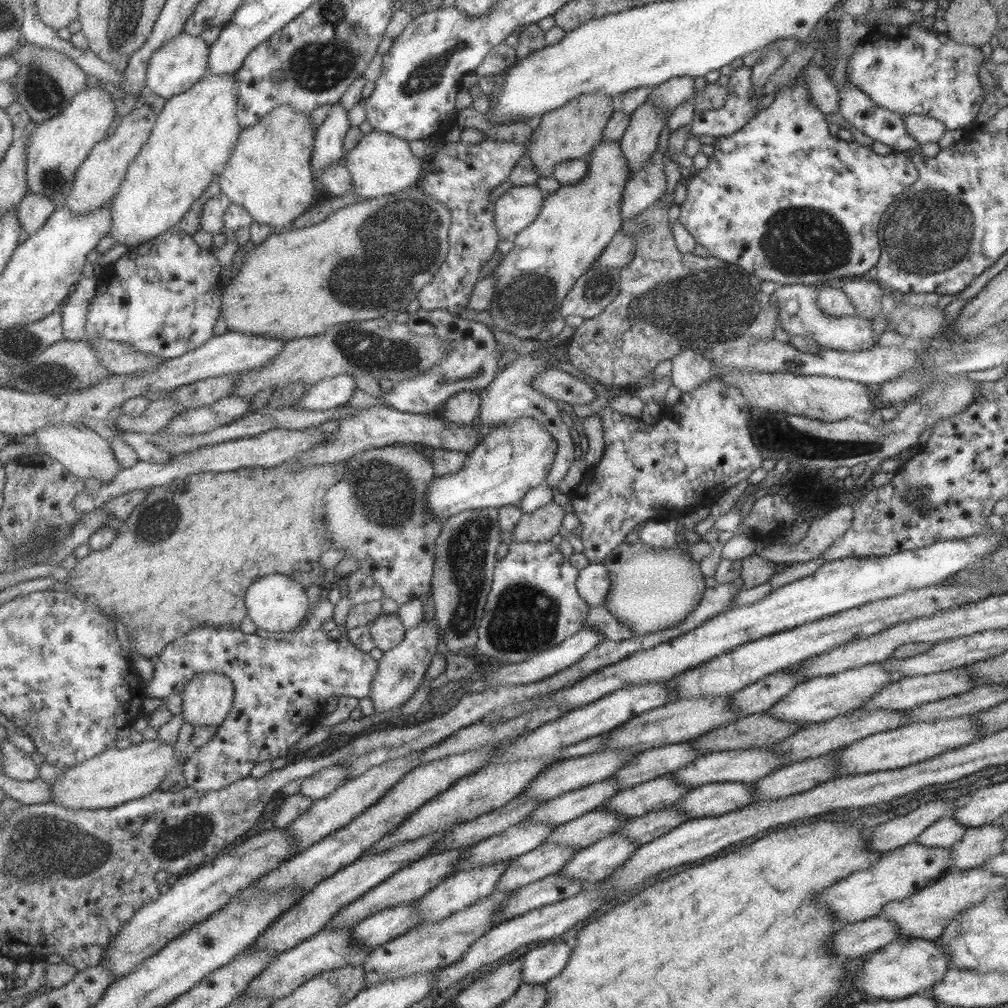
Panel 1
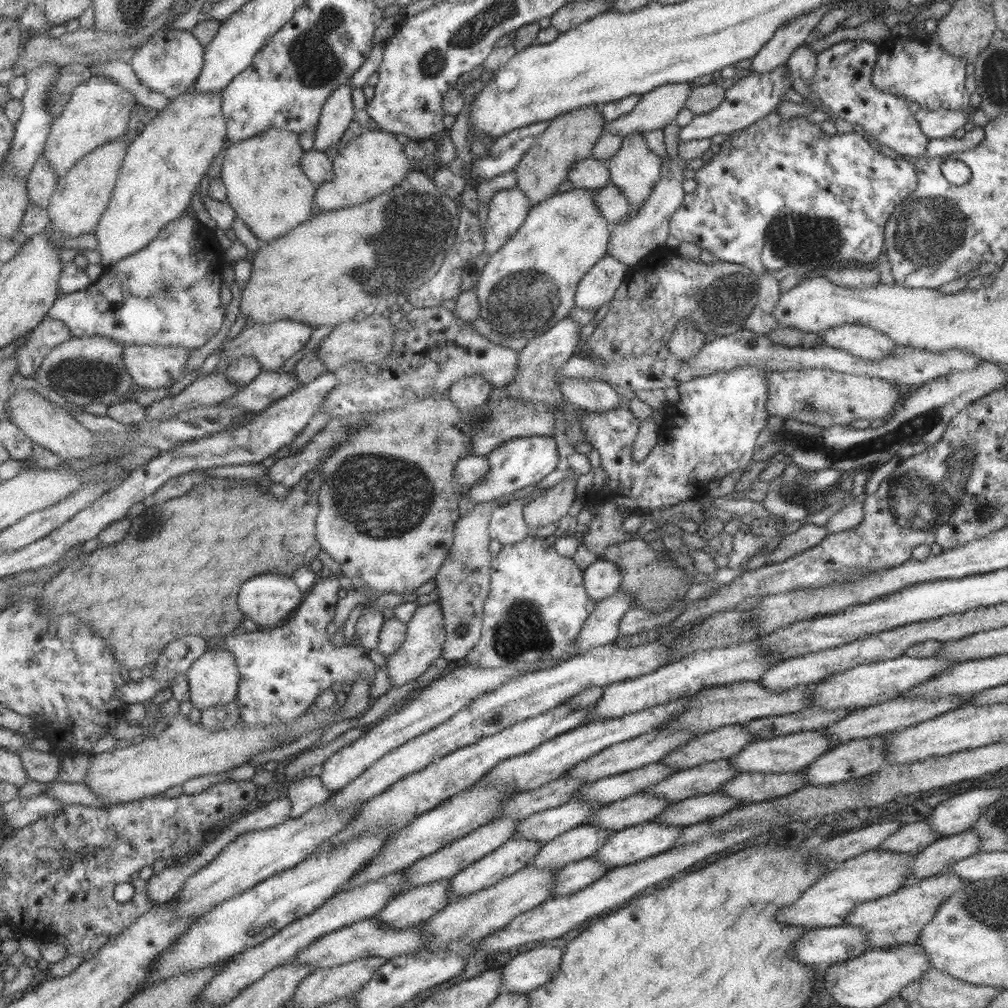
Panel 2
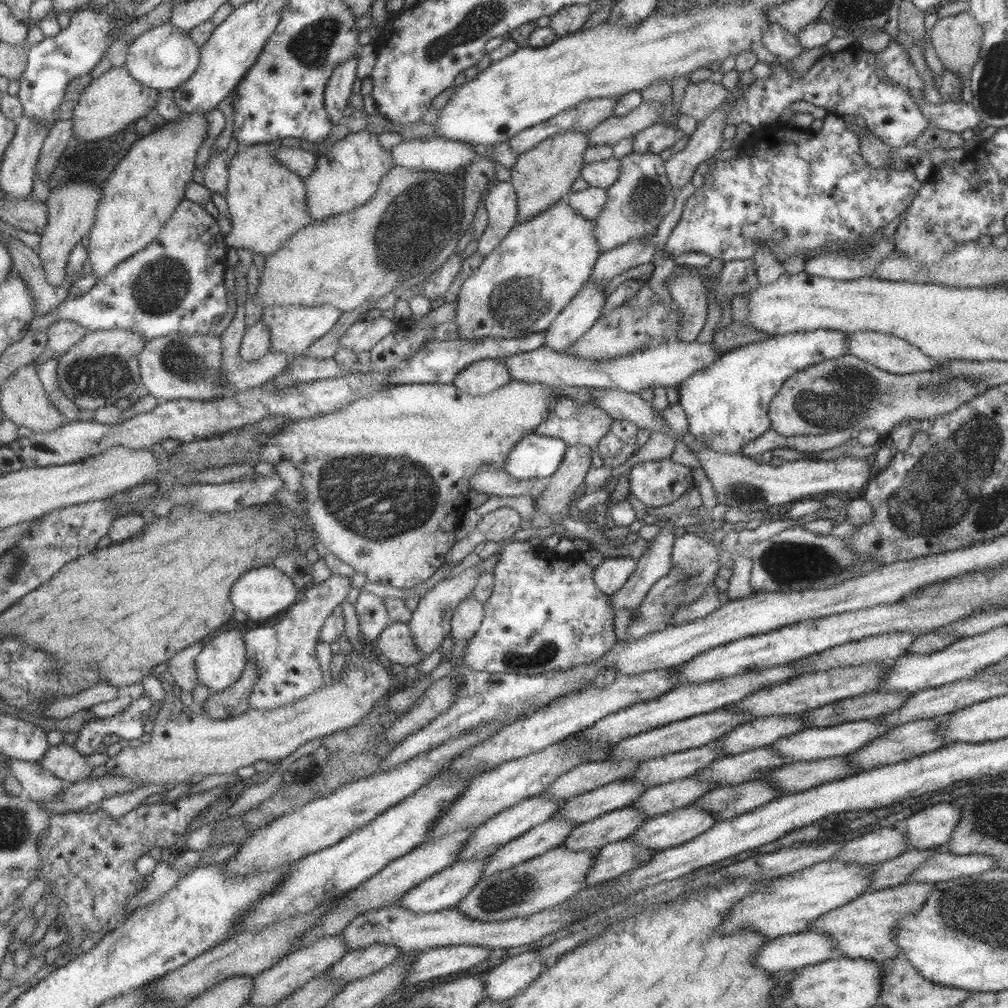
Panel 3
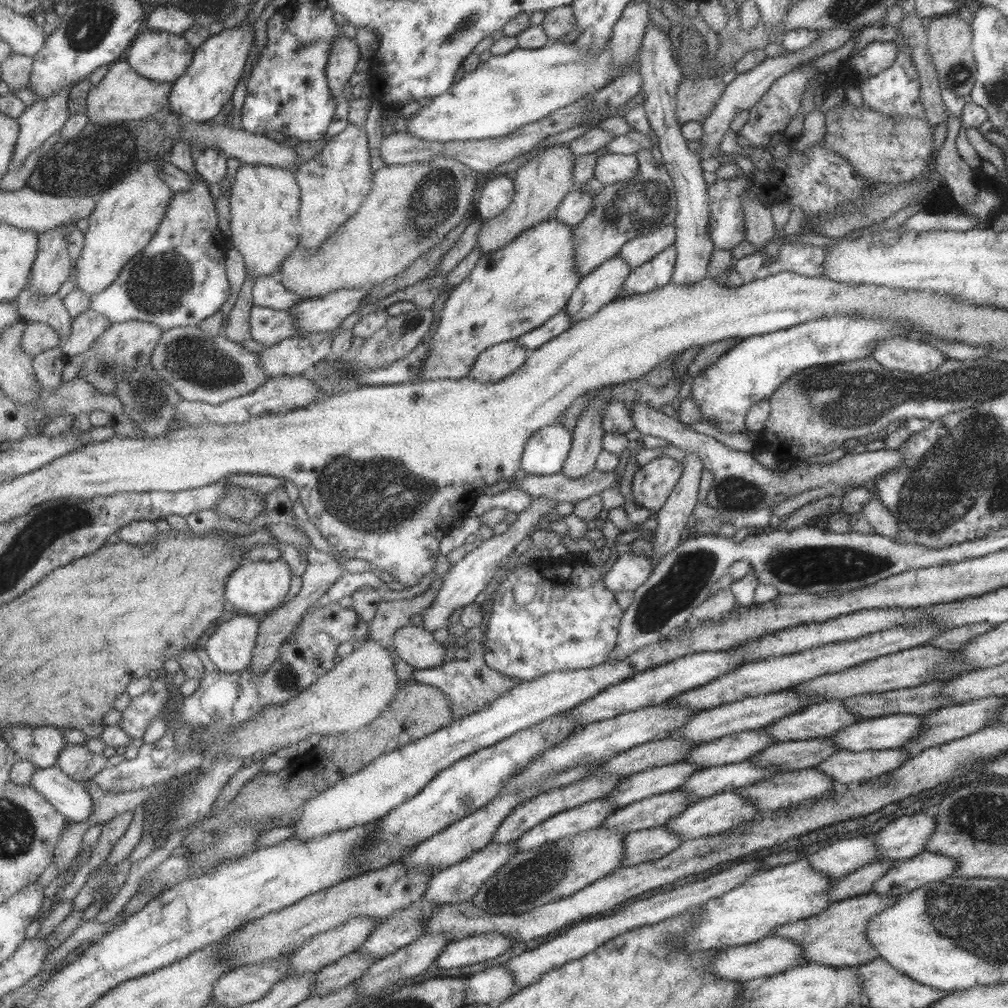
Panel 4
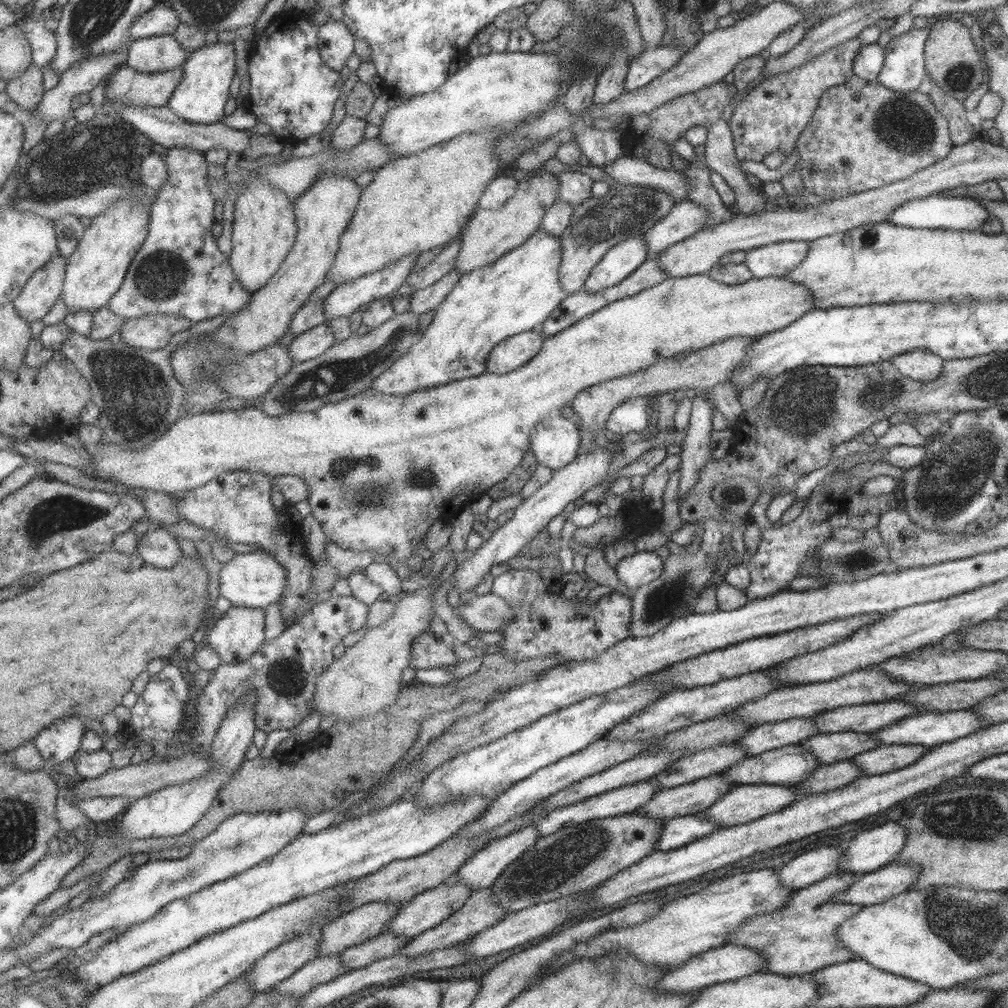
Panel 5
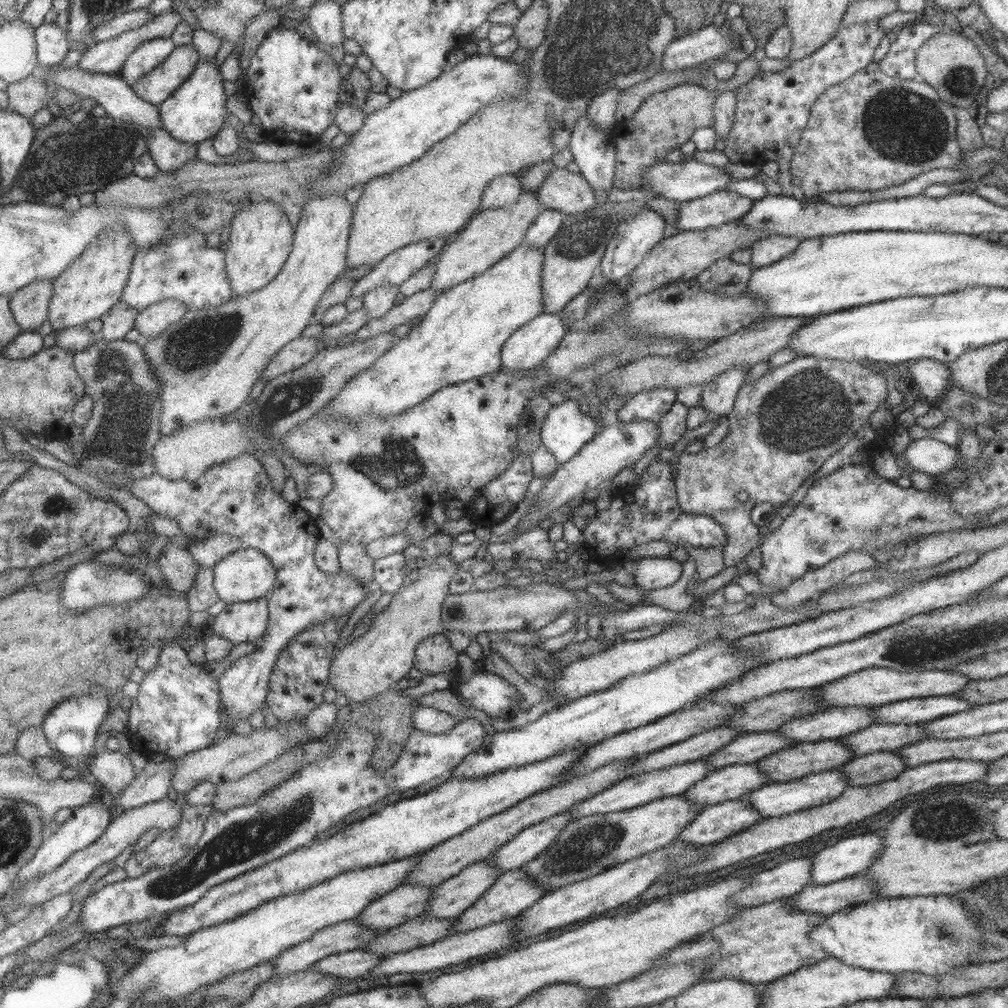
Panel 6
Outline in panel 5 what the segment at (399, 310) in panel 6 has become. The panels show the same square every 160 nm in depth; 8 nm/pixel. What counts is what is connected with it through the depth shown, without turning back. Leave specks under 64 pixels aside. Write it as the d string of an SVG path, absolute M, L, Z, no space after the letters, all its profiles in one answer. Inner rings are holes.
M449 271L444 274L437 282L433 282L429 286L423 287L415 292L409 298L409 312L415 314L423 314L443 302L447 293L455 286L459 280L460 274L457 271Z

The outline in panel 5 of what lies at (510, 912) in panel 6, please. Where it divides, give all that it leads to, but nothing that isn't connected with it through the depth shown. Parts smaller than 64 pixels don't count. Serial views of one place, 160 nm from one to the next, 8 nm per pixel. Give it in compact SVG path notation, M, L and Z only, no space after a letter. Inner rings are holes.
M490 887L483 888L472 892L467 901L455 910L451 916L443 920L436 927L427 929L420 935L414 936L405 946L399 949L398 954L403 956L417 956L418 954L425 954L426 952L433 952L439 948L447 948L452 944L464 942L470 939L477 932L482 931L484 928L489 928L493 924L503 920L506 914L495 905L495 898L492 896Z

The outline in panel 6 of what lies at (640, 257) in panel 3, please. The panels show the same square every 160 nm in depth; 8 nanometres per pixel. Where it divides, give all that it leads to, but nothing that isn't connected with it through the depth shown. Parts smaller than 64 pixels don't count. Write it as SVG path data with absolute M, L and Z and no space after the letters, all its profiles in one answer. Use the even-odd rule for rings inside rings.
M725 189L678 203L676 231L670 230L670 232L698 231L741 219L749 212L752 202L749 197L743 197Z

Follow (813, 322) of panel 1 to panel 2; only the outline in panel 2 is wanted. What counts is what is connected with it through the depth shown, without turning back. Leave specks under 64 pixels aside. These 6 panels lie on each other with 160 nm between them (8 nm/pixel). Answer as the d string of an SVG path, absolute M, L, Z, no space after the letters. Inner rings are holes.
M845 323L818 332L824 345L864 361L891 356L895 342L874 328Z

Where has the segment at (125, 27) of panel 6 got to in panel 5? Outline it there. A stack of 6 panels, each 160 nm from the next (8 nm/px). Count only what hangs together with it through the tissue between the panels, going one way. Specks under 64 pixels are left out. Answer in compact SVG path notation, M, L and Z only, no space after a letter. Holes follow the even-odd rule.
M160 3L135 22L130 35L133 42L151 36L174 35L180 24L180 14L172 7Z

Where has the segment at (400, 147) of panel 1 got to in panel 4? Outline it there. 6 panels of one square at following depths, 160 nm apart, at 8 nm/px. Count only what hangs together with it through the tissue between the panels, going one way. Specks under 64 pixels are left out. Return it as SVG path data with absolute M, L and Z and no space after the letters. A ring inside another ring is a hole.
M347 123L343 131L325 142L320 154L303 161L293 172L301 189L301 209L298 220L301 234L298 245L304 251L318 251L326 238L357 212L365 195L372 189L374 172L369 167L369 150L365 130Z

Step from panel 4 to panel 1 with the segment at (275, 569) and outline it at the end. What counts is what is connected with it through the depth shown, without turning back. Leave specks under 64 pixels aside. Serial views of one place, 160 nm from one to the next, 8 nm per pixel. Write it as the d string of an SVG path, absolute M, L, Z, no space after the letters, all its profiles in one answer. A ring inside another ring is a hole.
M279 573L265 575L252 584L246 596L246 605L248 616L253 620L255 627L268 633L283 634L291 633L301 622L305 622L305 614L309 608L301 583Z

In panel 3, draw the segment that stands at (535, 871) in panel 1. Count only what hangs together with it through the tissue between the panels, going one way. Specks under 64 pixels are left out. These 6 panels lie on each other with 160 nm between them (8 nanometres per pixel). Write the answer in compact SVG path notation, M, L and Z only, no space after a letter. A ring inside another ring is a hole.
M625 806L619 810L612 810L589 822L577 825L575 830L569 831L560 846L569 852L591 851L593 853L605 844L629 838L645 819L646 815L636 808Z

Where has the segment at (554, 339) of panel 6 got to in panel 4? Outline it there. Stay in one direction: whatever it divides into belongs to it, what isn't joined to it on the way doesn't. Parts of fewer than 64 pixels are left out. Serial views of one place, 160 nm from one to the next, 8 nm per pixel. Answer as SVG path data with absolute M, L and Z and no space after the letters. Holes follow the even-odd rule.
M514 340L492 345L475 358L465 377L479 383L497 383L517 371L528 355L529 351L517 345Z

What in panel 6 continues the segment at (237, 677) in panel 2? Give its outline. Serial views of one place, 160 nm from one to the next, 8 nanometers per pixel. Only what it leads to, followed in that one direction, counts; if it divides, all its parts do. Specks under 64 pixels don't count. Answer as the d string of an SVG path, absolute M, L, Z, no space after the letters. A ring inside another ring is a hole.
M267 595L251 602L227 604L214 621L214 635L233 642L256 643L262 639L269 626Z

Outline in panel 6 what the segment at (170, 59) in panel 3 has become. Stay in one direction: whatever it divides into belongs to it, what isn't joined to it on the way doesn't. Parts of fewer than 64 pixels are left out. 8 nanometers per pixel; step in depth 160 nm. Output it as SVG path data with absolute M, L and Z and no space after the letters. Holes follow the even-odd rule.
M172 37L147 41L127 59L120 75L134 88L139 79L163 64L173 54L176 47Z

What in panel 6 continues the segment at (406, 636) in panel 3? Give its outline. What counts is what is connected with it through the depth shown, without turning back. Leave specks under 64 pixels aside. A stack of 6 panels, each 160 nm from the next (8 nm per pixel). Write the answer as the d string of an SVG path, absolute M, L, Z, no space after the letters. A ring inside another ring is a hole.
M443 635L424 638L415 647L413 667L423 674L434 675L440 672L456 671L458 652L451 647Z

